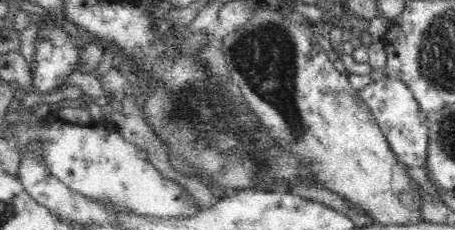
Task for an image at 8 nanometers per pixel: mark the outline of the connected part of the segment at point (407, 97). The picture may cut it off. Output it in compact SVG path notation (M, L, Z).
M383 77L359 90L361 99L371 108L381 126L391 150L407 167L423 167L428 158L429 128L425 113L414 98L413 92L400 79Z

